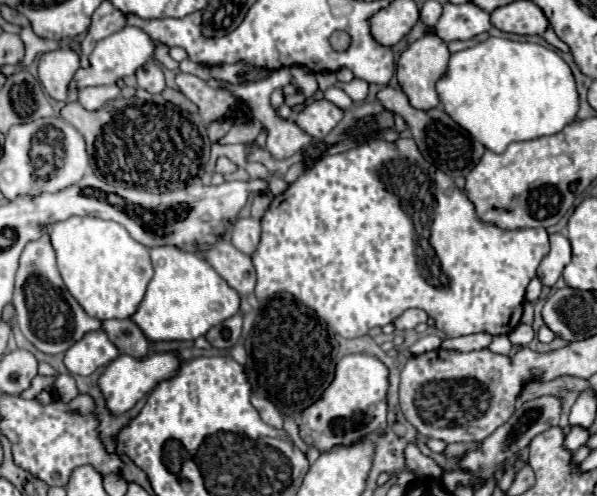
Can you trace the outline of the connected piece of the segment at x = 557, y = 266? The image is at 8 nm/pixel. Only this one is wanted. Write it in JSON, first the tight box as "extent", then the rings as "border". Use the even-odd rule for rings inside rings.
{"extent":[538,234,570,286],"border":[[[562,234],[550,236],[550,252],[538,266],[538,278],[544,286],[554,286],[570,262],[570,242]]]}

